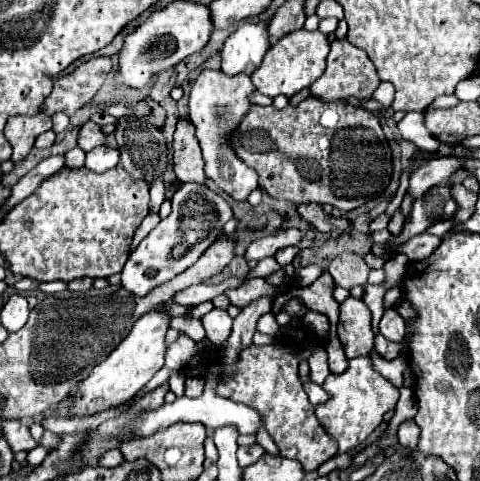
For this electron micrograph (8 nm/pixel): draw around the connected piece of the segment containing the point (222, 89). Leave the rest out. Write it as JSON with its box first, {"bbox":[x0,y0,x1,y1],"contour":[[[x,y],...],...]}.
{"bbox":[189,68,257,200],"contour":[[[205,68],[199,78],[193,84],[193,90],[189,94],[189,118],[193,126],[197,128],[197,140],[203,150],[205,160],[205,174],[215,180],[215,184],[235,200],[247,200],[251,190],[257,188],[257,172],[249,168],[233,150],[229,136],[239,128],[241,120],[253,106],[249,96],[257,92],[257,88],[251,82],[251,76],[241,72],[235,76],[225,74],[223,70],[209,70]]]}

